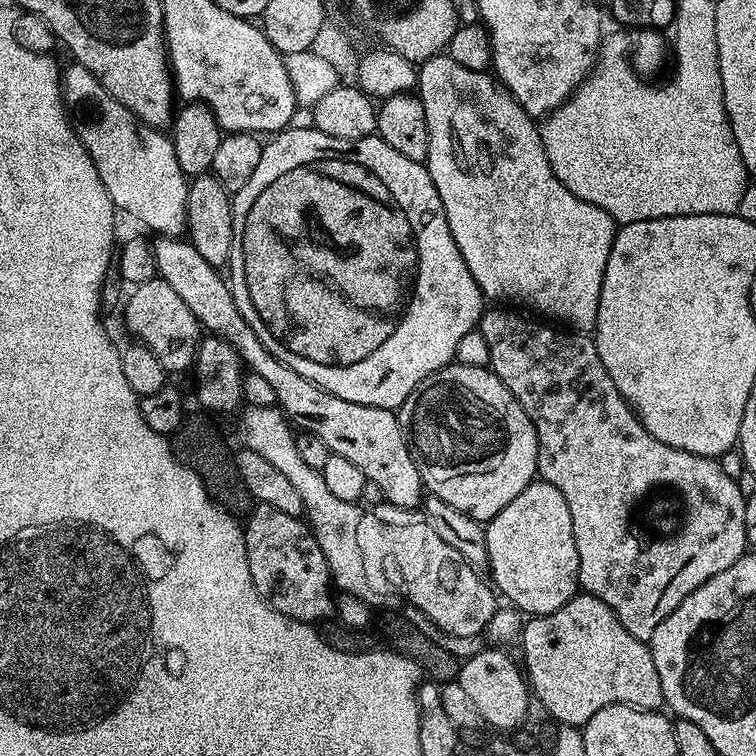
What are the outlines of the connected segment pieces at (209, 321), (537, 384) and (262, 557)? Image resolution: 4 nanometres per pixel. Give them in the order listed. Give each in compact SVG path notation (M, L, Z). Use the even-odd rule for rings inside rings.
M160 236L157 241L152 244L157 277L164 280L166 286L172 287L178 298L182 298L182 302L186 302L190 314L194 314L205 333L230 342L230 346L234 346L234 350L243 360L245 369L260 375L273 387L278 407L289 421L297 429L318 434L318 438L326 442L331 455L354 462L354 466L362 470L368 483L382 490L387 503L399 508L419 509L426 489L418 474L418 466L414 466L414 458L406 446L399 415L391 408L346 402L346 398L330 394L314 382L302 378L298 370L290 370L290 366L276 360L274 354L270 354L270 350L262 346L250 322L242 318L234 302L229 281L220 277L221 269L210 266L210 262L206 262L206 258L202 258L202 254L194 250L191 240L187 238Z
M492 306L481 316L478 330L482 334L482 338L486 338L486 347L490 349L488 367L503 382L506 390L510 390L510 394L514 394L514 398L522 406L522 410L526 410L526 414L534 426L538 442L536 471L539 479L554 486L558 490L558 494L562 494L562 498L566 498L566 506L570 506L570 522L574 530L574 542L578 546L580 588L587 595L606 602L606 606L610 606L610 610L614 610L618 622L622 622L622 626L626 626L626 630L630 630L630 634L634 634L634 638L645 642L651 641L654 630L658 630L658 622L662 622L670 614L674 614L674 610L678 610L678 602L682 602L682 598L686 598L686 594L698 590L698 586L702 586L702 582L714 578L714 574L722 574L722 570L726 570L726 566L734 566L734 562L738 562L738 558L745 555L746 549L749 547L746 538L745 498L739 489L737 480L730 478L728 469L719 459L690 454L686 450L666 446L666 442L658 442L658 438L654 438L654 434L650 434L644 429L644 423L637 418L632 407L624 401L623 394L618 390L618 386L614 386L614 378L610 378L606 366L602 366L602 358L598 358L596 342L591 335L579 330L565 330L563 327L553 326L551 323L541 322L539 319L529 318L527 315L519 316L519 314L524 315L504 306Z
M268 504L253 507L252 517L243 525L244 545L246 546L246 562L250 566L250 578L270 606L282 614L295 620L317 622L324 620L334 612L334 585L332 575L326 562L326 554L322 554L322 546L314 538L311 527L301 517L282 514L282 510L274 510Z

